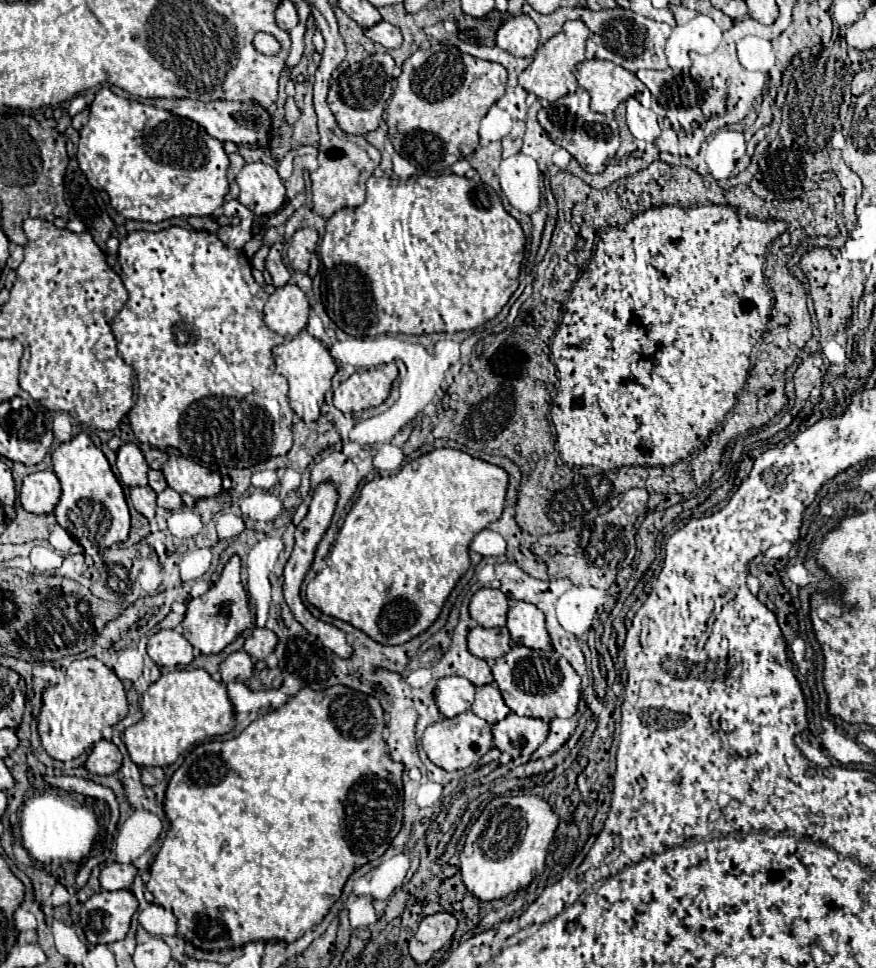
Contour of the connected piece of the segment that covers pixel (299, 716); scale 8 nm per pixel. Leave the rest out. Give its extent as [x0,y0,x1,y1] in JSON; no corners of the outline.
[146,685,404,951]

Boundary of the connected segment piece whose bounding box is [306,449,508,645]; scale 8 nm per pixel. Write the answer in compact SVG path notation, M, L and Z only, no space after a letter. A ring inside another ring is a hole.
M434 449L402 465L396 475L368 481L334 541L326 567L308 583L306 601L324 615L346 621L380 645L402 645L426 631L442 611L444 601L468 571L468 545L476 533L496 521L504 507L508 473L492 463L456 449Z

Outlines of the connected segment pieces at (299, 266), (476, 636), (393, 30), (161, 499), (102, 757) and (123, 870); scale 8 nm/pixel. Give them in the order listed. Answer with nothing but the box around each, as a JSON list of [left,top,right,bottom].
[[286,227,318,273],[468,627,512,659],[362,21,402,49],[158,487,182,511],[86,741,122,775],[100,863,136,891]]

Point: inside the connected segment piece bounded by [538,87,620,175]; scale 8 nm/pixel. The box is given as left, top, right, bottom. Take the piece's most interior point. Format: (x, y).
(591, 138)

